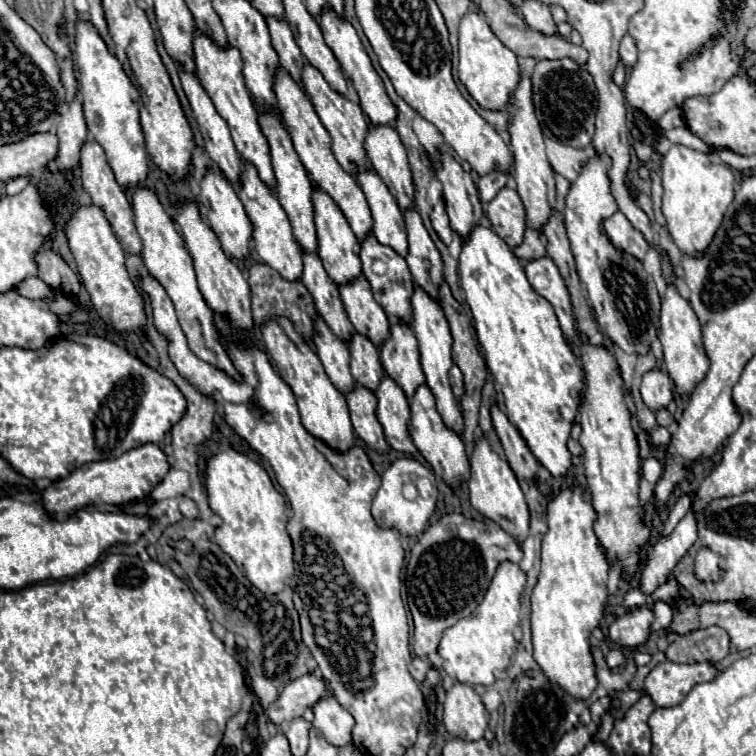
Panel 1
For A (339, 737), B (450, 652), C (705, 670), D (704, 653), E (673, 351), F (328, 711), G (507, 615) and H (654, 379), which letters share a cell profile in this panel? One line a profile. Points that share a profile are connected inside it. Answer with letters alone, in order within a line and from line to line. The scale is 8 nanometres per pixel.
A F
B G
C
D
E
H

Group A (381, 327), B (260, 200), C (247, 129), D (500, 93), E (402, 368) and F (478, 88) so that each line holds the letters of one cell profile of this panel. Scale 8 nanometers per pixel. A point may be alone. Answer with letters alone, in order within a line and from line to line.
A
B
C
D F
E

